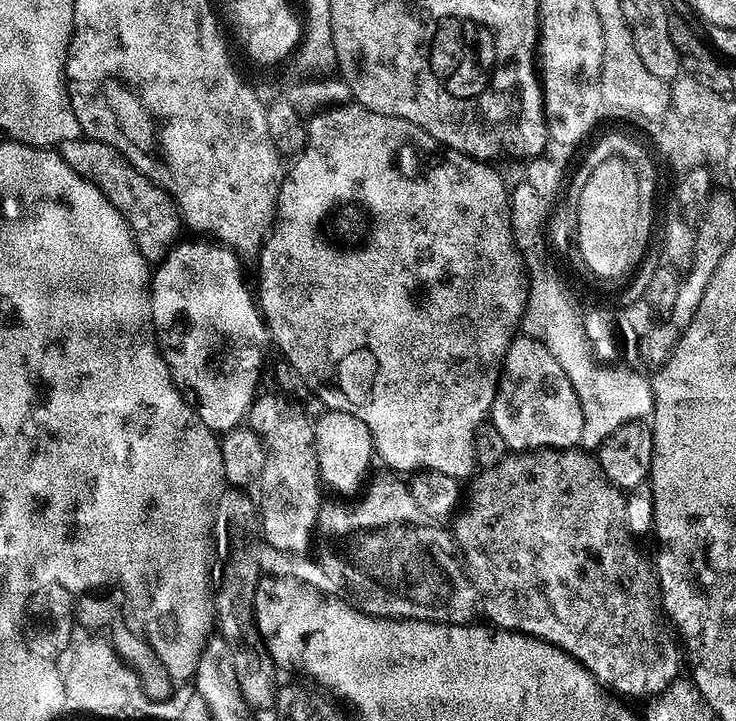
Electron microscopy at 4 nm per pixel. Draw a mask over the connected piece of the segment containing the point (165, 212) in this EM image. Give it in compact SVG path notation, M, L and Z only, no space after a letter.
M81 134L78 138L70 138L70 142L62 142L58 146L60 156L82 178L86 178L106 198L110 198L112 205L126 218L132 235L136 238L138 250L149 262L165 260L168 252L176 247L181 239L182 217L172 196L166 190L162 190L146 174L142 174L128 159L114 146L106 146L106 142L89 140Z

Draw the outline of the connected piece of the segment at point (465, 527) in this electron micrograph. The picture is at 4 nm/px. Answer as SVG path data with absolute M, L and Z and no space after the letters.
M579 447L541 448L530 452L518 452L507 455L504 460L496 464L495 468L483 469L471 481L471 484L472 493L469 496L467 493L466 496L468 505L464 504L462 508L464 513L460 512L455 517L457 520L454 535L468 579L476 587L479 607L489 616L487 619L497 628L510 628L513 632L536 636L547 644L558 646L563 652L573 656L582 666L586 666L586 670L590 670L590 674L595 680L600 681L605 689L611 690L621 697L648 696L647 698L655 698L666 691L681 675L682 652L662 607L660 582L656 579L656 569L650 563L649 557L647 560L640 553L639 546L632 541L632 532L628 529L627 518L624 517L625 493L606 478L606 474L600 468L599 459Z

